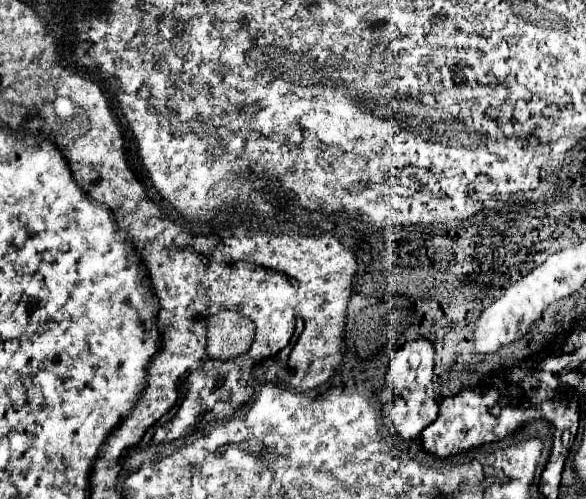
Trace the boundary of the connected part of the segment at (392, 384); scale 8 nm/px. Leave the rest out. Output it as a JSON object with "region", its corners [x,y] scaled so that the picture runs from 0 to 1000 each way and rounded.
{"region":[[[717,673],[696,689],[689,689],[662,737],[662,774],[652,786],[652,802],[659,794],[669,794],[666,818],[655,822],[655,834],[669,846],[666,854],[686,874],[686,878],[710,878],[727,854],[734,854],[747,834],[747,790],[741,782],[741,689]]]}

